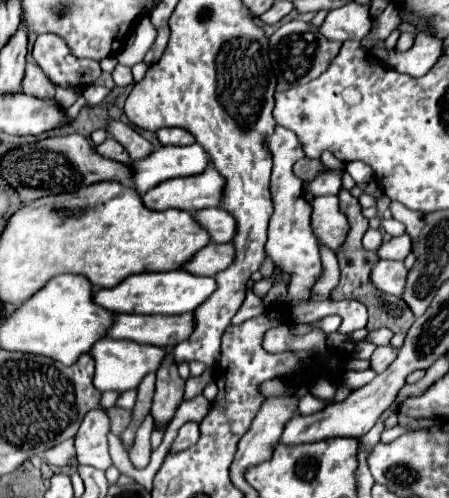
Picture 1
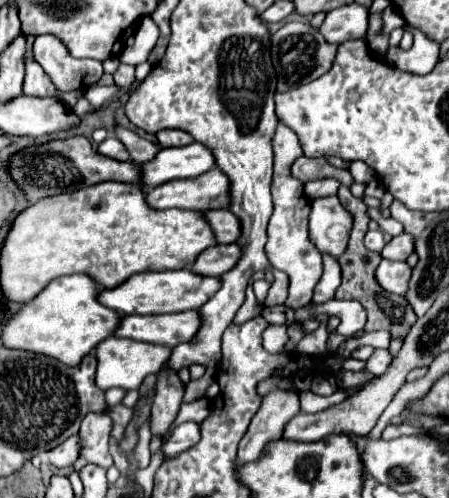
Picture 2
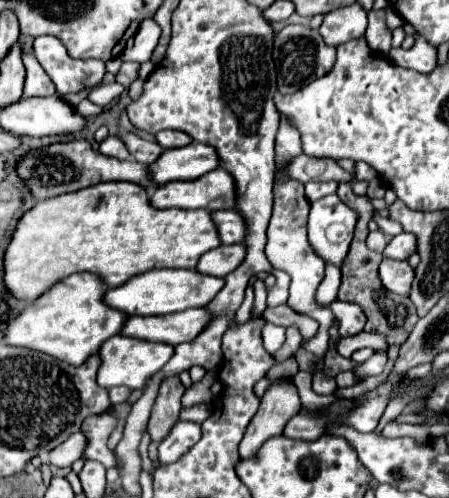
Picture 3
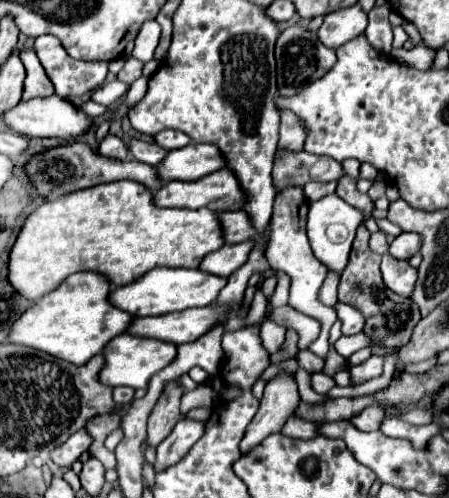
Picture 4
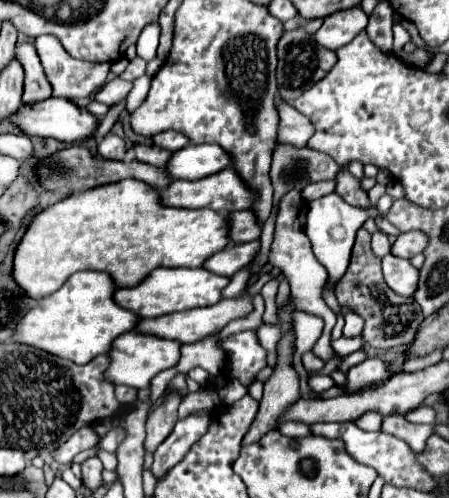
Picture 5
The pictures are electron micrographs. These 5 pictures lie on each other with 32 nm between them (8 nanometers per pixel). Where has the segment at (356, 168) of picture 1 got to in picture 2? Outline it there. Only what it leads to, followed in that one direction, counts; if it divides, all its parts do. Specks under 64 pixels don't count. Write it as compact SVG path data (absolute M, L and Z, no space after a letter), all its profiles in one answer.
M354 162L350 166L350 172L354 176L354 182L364 182L364 184L368 184L376 176L376 172L372 172L372 168L368 168L364 162Z

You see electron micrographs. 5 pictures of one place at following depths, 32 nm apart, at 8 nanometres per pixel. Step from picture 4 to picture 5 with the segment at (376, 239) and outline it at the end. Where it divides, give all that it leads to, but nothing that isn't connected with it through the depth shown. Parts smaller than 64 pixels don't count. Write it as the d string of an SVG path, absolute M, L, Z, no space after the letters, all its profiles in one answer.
M374 232L372 234L372 250L374 250L376 256L384 258L390 252L390 248L392 248L392 242L388 240L388 236L384 232Z

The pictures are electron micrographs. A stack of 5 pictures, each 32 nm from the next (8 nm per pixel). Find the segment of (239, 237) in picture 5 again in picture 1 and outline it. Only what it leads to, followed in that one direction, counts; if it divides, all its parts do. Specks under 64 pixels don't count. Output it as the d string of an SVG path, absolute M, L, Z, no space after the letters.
M206 208L194 216L204 224L214 242L232 242L232 236L236 236L236 220L222 208Z

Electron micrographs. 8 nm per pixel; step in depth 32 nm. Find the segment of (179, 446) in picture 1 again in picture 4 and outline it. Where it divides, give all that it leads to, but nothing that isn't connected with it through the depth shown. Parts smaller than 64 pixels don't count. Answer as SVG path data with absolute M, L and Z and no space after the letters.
M182 418L170 436L158 444L156 448L156 462L154 462L154 472L160 472L176 462L182 460L182 456L200 440L204 434L206 420L192 420L192 418Z

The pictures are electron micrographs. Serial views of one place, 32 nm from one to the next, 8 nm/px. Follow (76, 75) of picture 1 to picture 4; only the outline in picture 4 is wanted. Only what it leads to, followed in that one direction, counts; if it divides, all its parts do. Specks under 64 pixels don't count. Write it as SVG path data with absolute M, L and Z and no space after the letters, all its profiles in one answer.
M56 36L36 38L34 50L50 82L54 84L54 94L60 98L90 94L106 80L106 62L82 62L70 58L60 40L56 40Z

